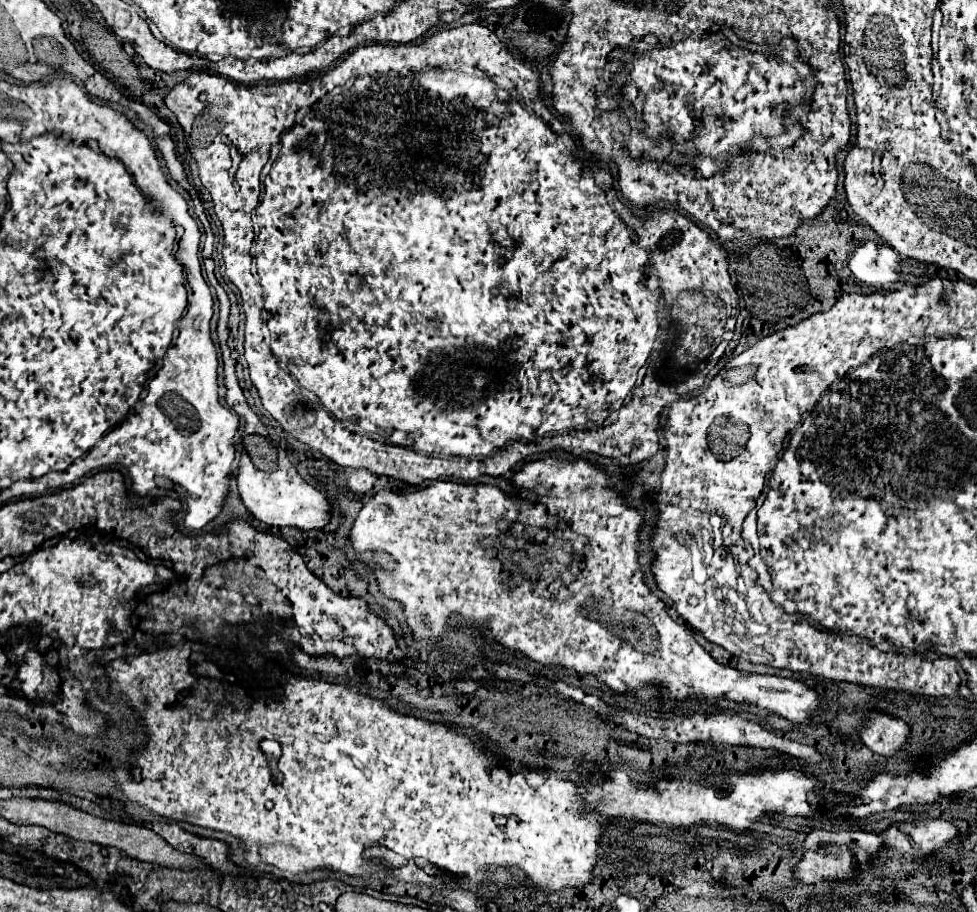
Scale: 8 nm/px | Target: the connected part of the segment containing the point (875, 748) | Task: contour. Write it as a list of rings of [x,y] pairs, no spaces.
[[[872,712],[870,720],[866,722],[866,726],[860,732],[860,738],[872,752],[882,754],[882,756],[894,756],[908,742],[910,728],[900,718]]]

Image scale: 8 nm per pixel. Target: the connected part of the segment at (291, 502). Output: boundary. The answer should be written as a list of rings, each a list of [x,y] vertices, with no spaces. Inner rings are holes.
[[[242,452],[238,474],[236,474],[240,498],[248,512],[270,526],[296,526],[302,530],[318,530],[324,528],[328,522],[330,504],[328,500],[310,484],[306,484],[296,468],[290,464],[286,454],[278,456],[278,464],[274,470],[260,470],[254,466],[254,460],[248,452]],[[266,478],[270,478],[270,484],[266,484]]]

